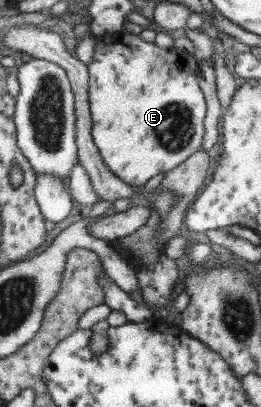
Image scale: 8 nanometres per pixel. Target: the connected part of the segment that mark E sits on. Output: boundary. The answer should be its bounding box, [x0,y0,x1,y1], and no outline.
[89,34,207,186]

